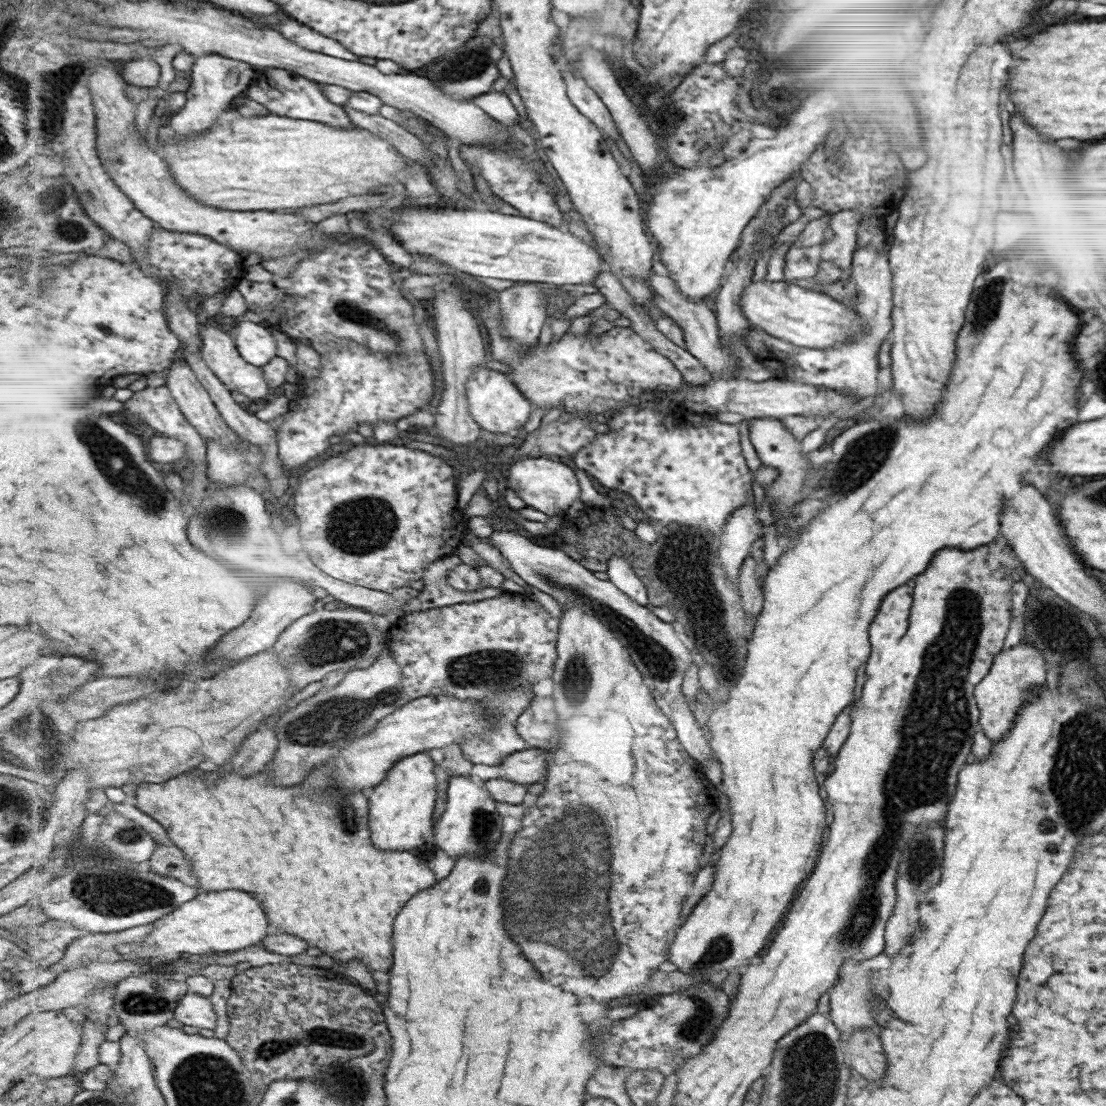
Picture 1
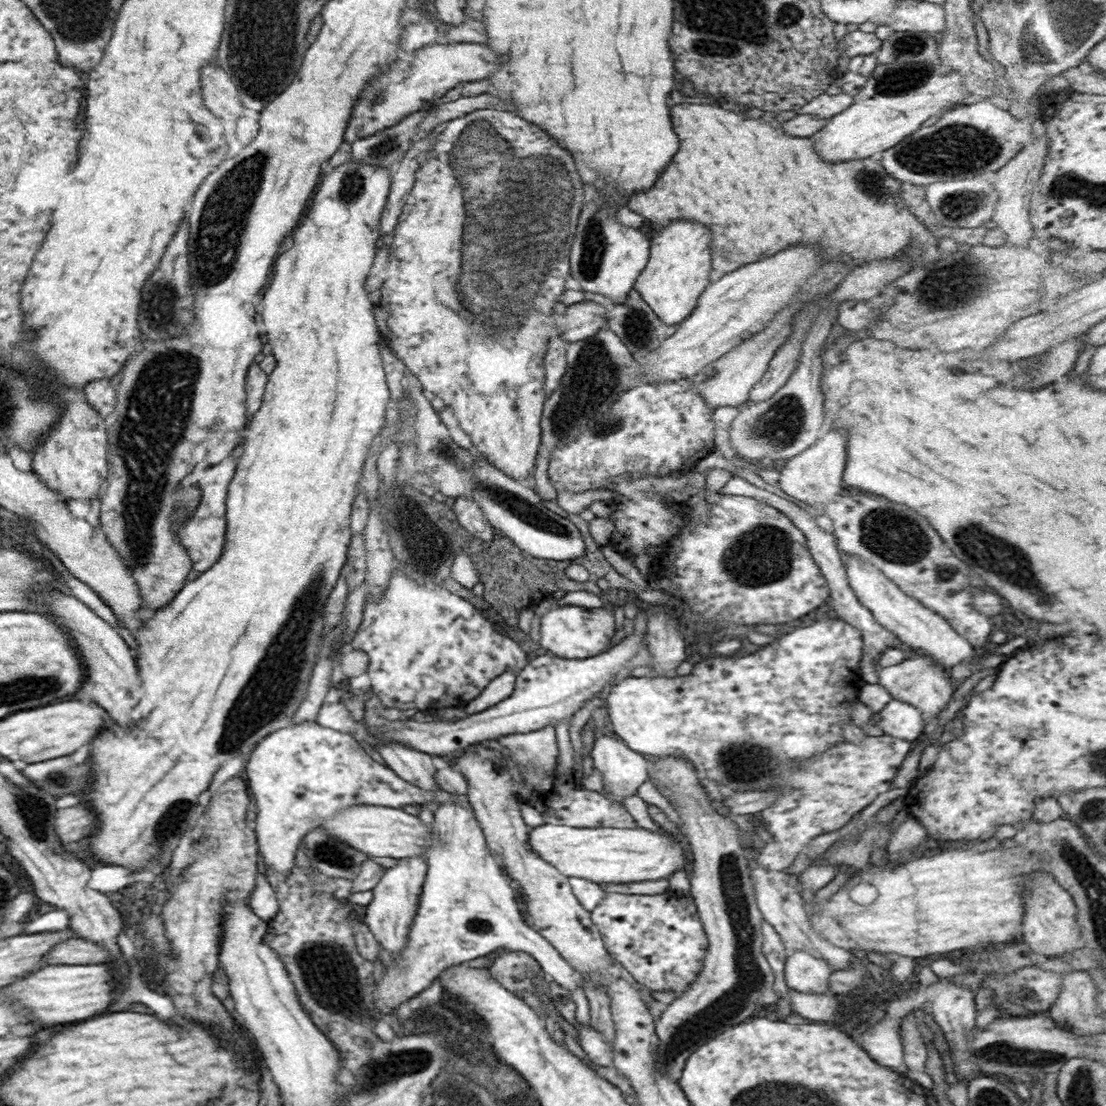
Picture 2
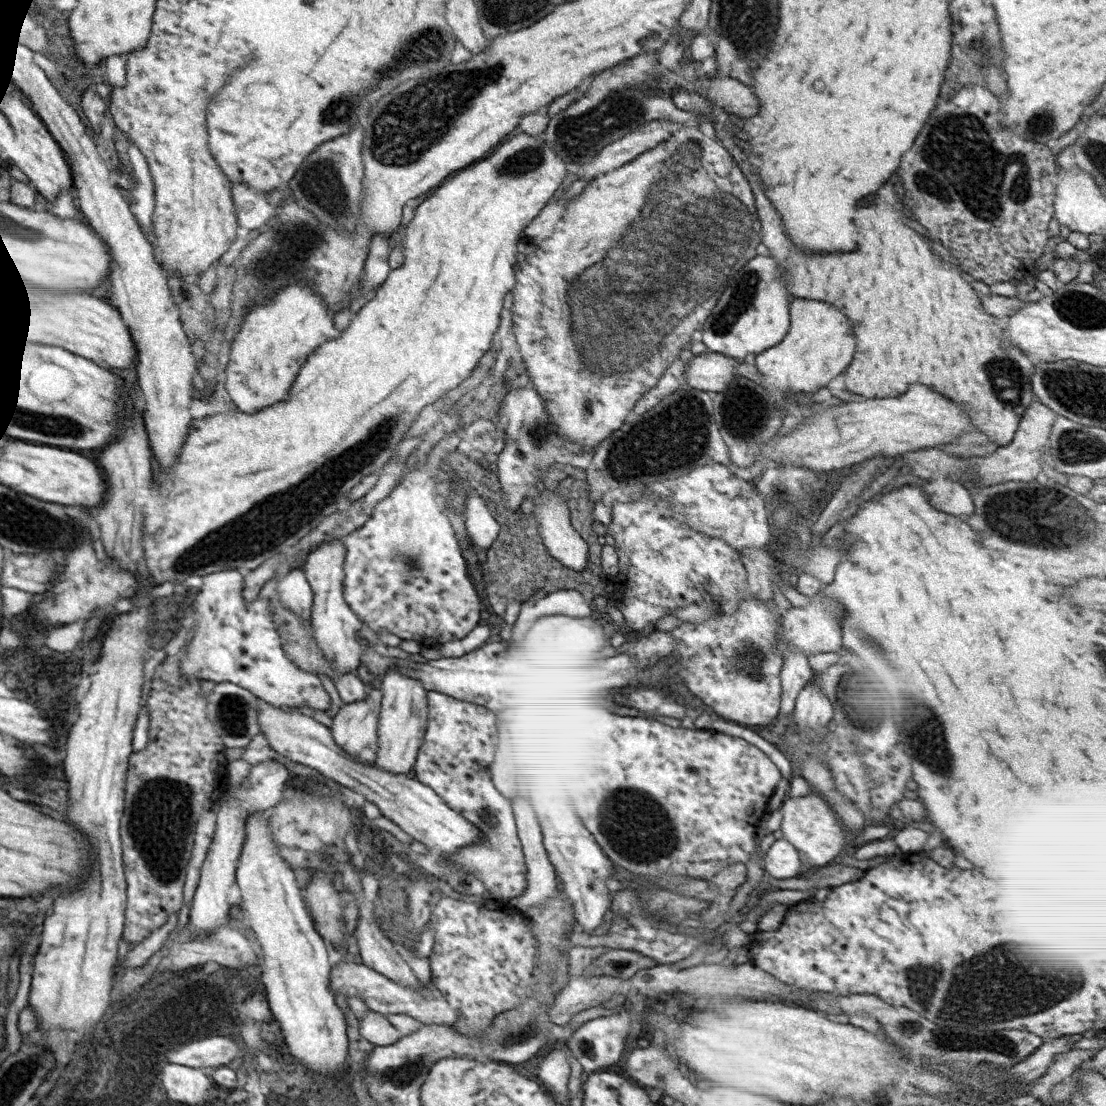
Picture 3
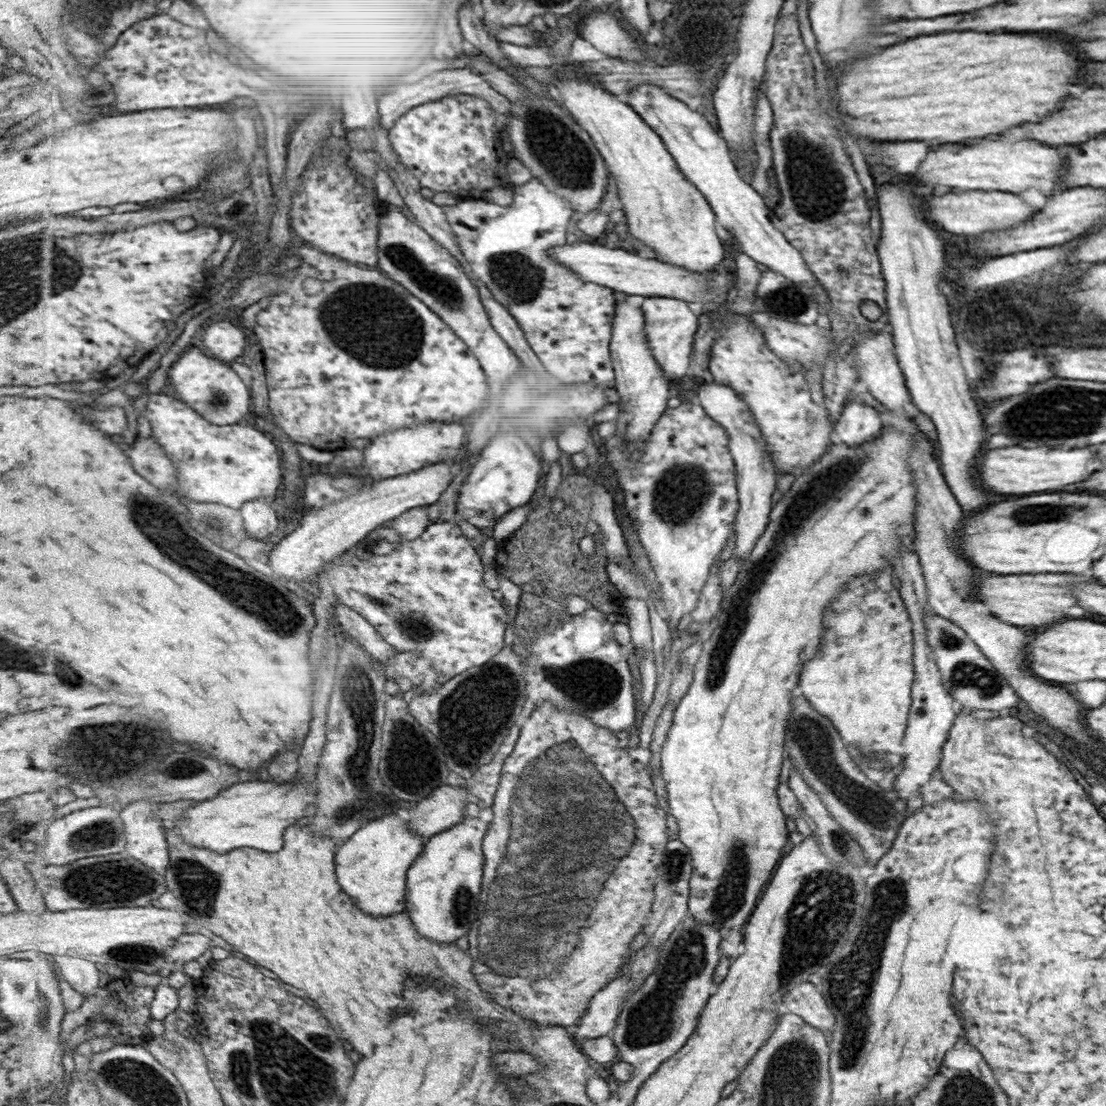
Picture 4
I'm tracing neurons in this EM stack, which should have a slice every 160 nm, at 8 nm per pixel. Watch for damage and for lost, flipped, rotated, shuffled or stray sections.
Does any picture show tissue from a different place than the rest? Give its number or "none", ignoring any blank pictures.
none

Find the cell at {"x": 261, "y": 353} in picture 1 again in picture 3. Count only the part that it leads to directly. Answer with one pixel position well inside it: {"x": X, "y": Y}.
{"x": 780, "y": 860}

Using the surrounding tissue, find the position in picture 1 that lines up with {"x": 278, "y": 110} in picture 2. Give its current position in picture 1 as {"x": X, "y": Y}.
{"x": 789, "y": 1013}

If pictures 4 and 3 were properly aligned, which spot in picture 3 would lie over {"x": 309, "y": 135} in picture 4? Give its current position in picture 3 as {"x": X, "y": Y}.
{"x": 642, "y": 1019}

